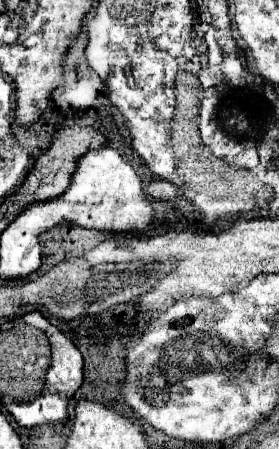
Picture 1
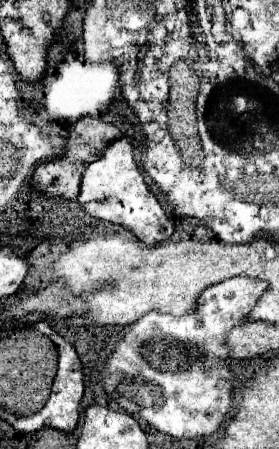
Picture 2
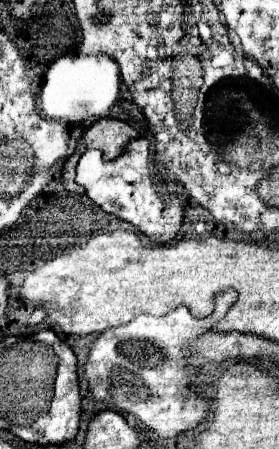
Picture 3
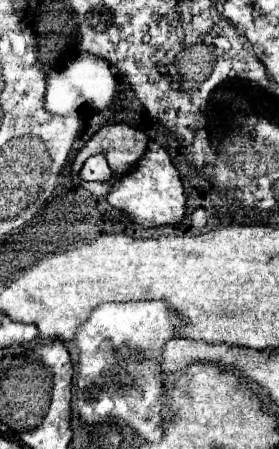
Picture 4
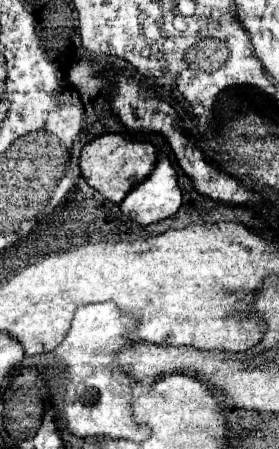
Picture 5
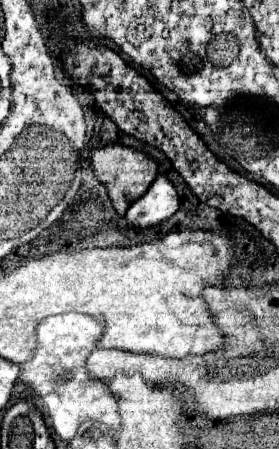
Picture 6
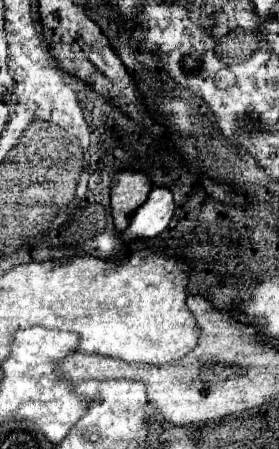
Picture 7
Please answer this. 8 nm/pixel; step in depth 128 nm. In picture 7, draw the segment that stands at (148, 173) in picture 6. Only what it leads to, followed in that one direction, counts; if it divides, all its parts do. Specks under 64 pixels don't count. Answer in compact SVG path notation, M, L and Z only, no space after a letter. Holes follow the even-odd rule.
M122 170L114 174L110 200L112 200L112 218L118 230L124 230L130 224L136 208L140 208L146 202L150 190L152 182L144 172Z

